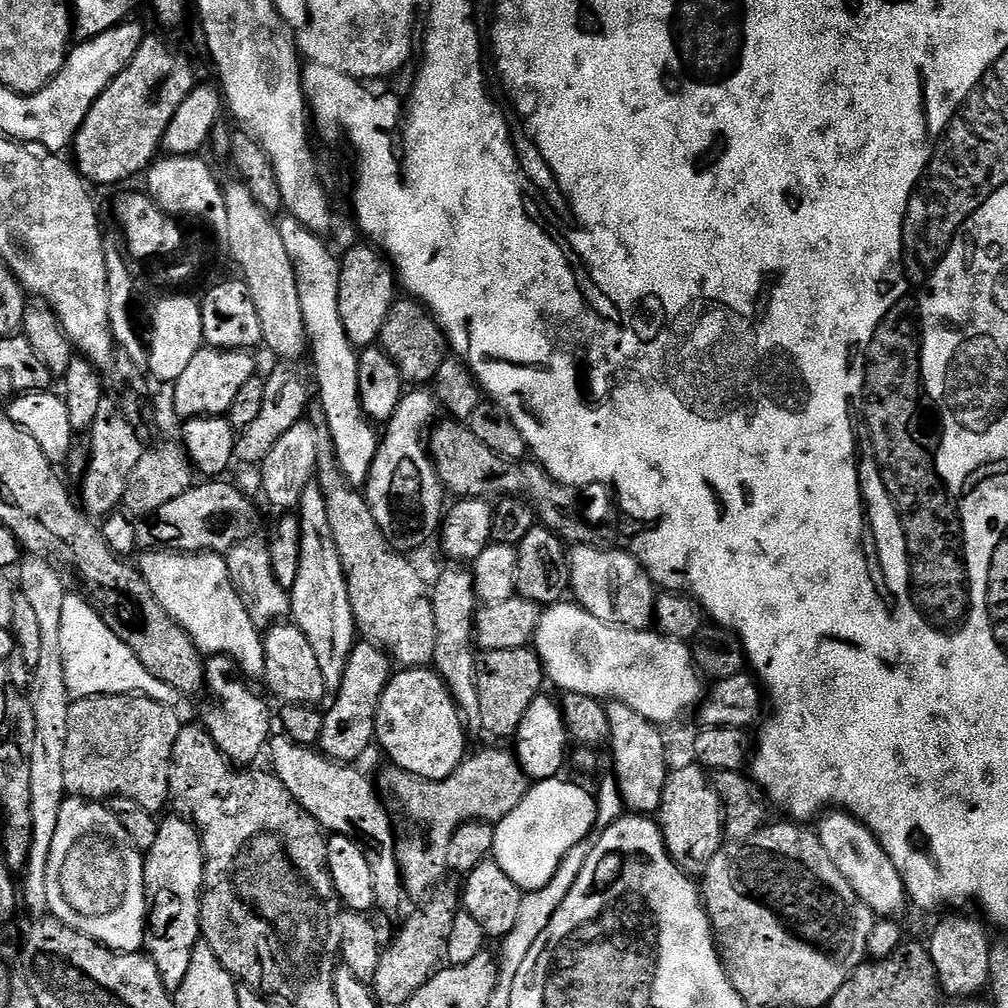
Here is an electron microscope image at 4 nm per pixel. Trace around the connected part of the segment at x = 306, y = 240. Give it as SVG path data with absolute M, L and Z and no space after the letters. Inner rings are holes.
M284 216L279 219L277 228L285 243L286 254L294 266L294 278L298 287L298 298L302 307L303 325L306 326L306 334L309 345L309 355L312 356L314 376L318 386L318 402L323 406L326 414L327 426L331 432L332 445L335 448L335 456L338 458L340 469L349 484L355 488L363 487L368 481L370 466L377 454L379 437L374 432L373 423L364 414L364 408L360 402L360 383L358 382L358 370L360 369L359 355L346 336L345 326L338 311L338 287L341 278L339 259L336 254L324 244L321 237L306 230L297 219Z

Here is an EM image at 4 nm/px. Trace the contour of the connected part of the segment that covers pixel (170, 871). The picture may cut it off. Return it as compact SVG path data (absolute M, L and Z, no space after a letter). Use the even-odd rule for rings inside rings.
M183 815L160 820L158 838L144 856L144 889L148 922L144 925L143 951L158 966L162 986L175 994L190 971L190 958L201 943L200 897L204 887L204 843L196 825Z

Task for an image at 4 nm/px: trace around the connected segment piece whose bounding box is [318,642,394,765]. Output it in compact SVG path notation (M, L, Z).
M371 642L357 643L348 659L346 674L339 688L335 689L336 701L332 705L329 703L324 712L319 751L339 764L355 765L356 759L368 747L373 747L376 738L378 702L382 702L382 694L393 675L393 661L380 645Z

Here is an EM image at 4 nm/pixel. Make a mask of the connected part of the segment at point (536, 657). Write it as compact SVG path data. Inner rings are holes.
M531 647L518 650L481 651L476 657L476 673L478 674L478 707L482 710L482 729L492 736L515 737L518 726L522 726L522 717L530 710L530 702L541 695L543 684L546 684L544 667L540 655Z

